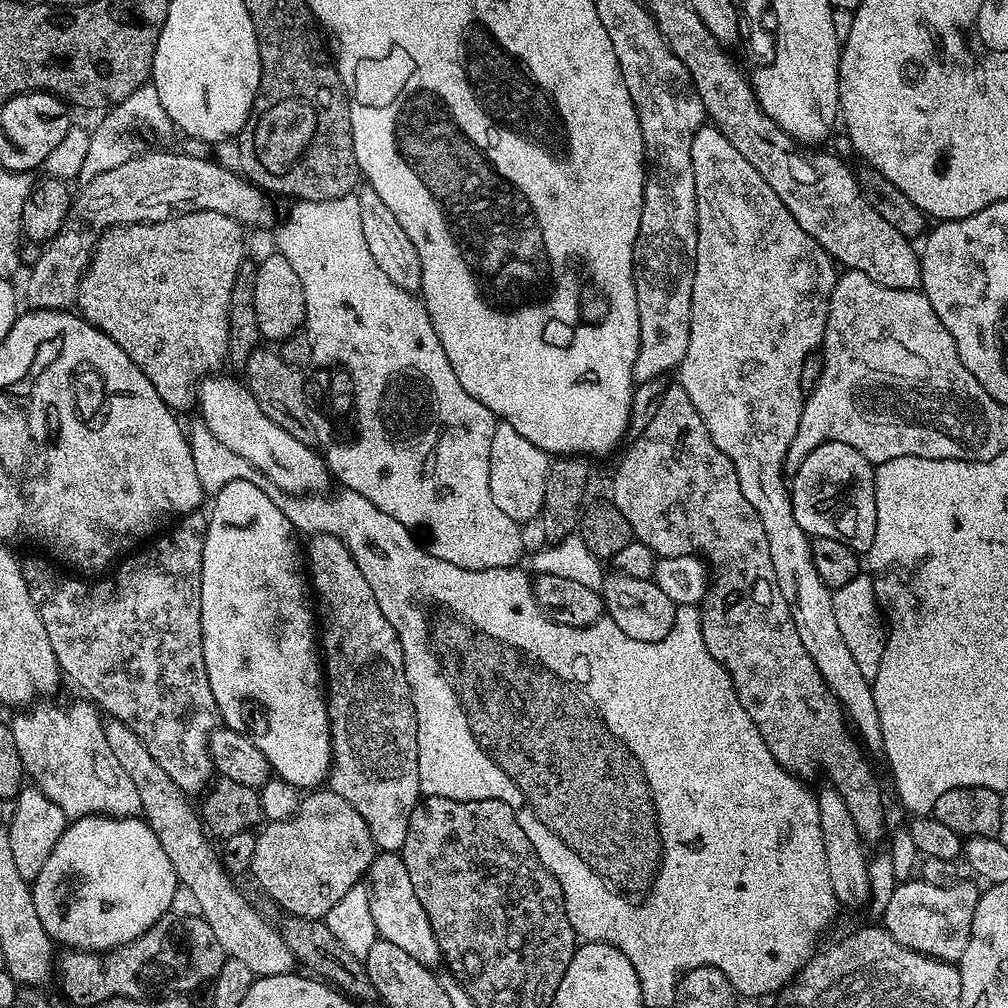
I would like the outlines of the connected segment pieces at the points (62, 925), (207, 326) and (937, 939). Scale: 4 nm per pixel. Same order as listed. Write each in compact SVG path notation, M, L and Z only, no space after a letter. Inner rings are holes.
M97 814L78 816L69 823L30 887L38 918L42 918L42 926L46 926L46 934L53 942L65 944L63 947L68 950L103 954L121 948L150 930L150 926L170 910L177 885L174 866L170 858L166 858L166 850L162 850L162 842L158 842L158 834L150 830L147 820L139 815Z
M214 210L187 212L153 224L117 224L96 243L92 260L80 279L75 307L102 330L150 378L158 398L173 410L197 403L200 381L215 373L228 354L228 303L238 266L246 259L245 229L232 216Z
M919 878L897 883L890 902L882 914L882 927L899 944L932 956L936 960L958 962L966 942L970 942L970 922L974 922L974 906L978 888L972 884L955 882L948 886L932 886Z

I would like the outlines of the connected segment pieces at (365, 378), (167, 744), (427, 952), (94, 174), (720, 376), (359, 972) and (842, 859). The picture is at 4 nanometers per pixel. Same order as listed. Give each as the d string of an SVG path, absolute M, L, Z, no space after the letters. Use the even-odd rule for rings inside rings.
M355 194L334 198L333 200L301 200L293 203L292 213L284 220L284 225L276 232L276 244L279 255L294 266L298 278L302 278L302 290L306 294L306 314L304 322L308 337L312 340L312 356L320 356L320 360L344 360L348 368L356 375L356 396L360 396L360 440L334 444L327 449L326 463L333 477L341 481L343 487L362 494L382 514L390 514L390 518L402 522L402 526L413 530L421 528L423 543L434 558L442 558L442 562L454 562L454 566L462 566L466 570L494 570L495 568L515 568L521 563L520 555L524 552L524 536L520 533L521 525L517 521L506 518L498 505L494 503L494 494L490 494L490 438L494 438L498 420L492 411L482 406L466 390L462 390L462 382L454 375L454 366L450 366L450 358L446 358L446 350L442 350L442 342L437 325L430 313L424 308L423 299L413 294L390 278L374 262L370 255L370 246L366 246L366 238L362 238L362 218L358 218L358 198Z
M197 510L189 512L187 516L179 517L167 529L169 532L165 536L157 535L147 545L149 548L145 552L137 551L135 554L121 559L115 569L115 571L117 570L116 581L113 584L87 584L84 581L87 579L77 578L65 571L63 567L57 566L51 559L43 560L40 556L32 556L28 561L25 559L20 565L22 574L26 578L26 590L30 590L30 598L38 610L38 618L42 618L42 626L46 626L46 638L50 638L50 646L54 650L56 661L60 664L61 673L67 679L69 676L85 692L81 693L95 704L97 709L103 710L105 713L108 711L109 717L121 720L126 726L130 726L130 730L134 730L134 734L138 734L138 738L142 738L142 742L146 746L146 750L150 750L154 762L158 762L158 766L162 766L162 770L166 770L166 774L170 774L173 782L186 794L203 793L213 783L214 769L208 749L208 739L213 730L221 727L222 724L218 702L214 702L214 690L210 690L210 678L206 678L206 658L202 654L202 590L200 587L202 586L202 550L208 529L208 516L202 513L203 511Z
M395 852L377 855L366 873L366 887L377 937L394 942L394 946L406 950L406 954L410 954L414 962L429 966L436 966L436 963L439 965L442 957L438 938L434 938L430 918L426 918L426 910L422 910L418 894L414 894L414 886L410 883L410 874L406 872L403 858Z
M150 82L144 84L130 98L113 104L103 113L100 125L90 132L90 147L86 149L86 159L82 162L79 179L87 182L98 178L98 174L106 174L106 170L114 170L114 166L122 166L130 157L137 155L136 132L157 132L164 136L168 131L173 131L172 119L166 114L162 106L162 98L158 98L158 90Z
M705 126L697 130L694 134L690 158L694 162L698 250L696 251L696 269L694 270L694 294L690 306L690 342L686 346L686 358L682 358L678 369L678 375L680 375L678 387L686 390L686 394L690 394L690 402L694 402L694 410L698 410L698 414L702 414L702 422L706 422L706 430L710 430L710 438L714 442L714 446L718 446L718 450L722 450L722 454L726 454L726 458L730 458L730 462L738 474L738 482L742 486L742 494L746 494L746 502L750 502L750 506L754 506L754 510L762 522L762 530L766 530L766 542L770 542L770 558L774 561L774 574L778 574L778 586L782 590L782 596L786 598L802 646L806 646L806 652L810 654L810 658L814 658L822 678L827 682L829 690L835 694L841 708L844 709L845 717L851 722L863 747L873 757L876 755L877 758L880 758L884 755L882 722L878 718L878 706L874 704L872 686L862 674L858 662L854 662L854 658L850 654L850 646L846 646L846 638L842 638L842 632L838 630L838 618L834 618L834 604L832 602L833 589L824 584L822 578L819 577L818 570L815 569L811 552L812 541L808 533L802 530L802 526L794 518L792 497L789 485L786 483L784 470L784 459L790 450L790 442L794 442L794 433L798 430L798 418L802 418L802 410L804 409L806 391L800 385L802 364L806 361L808 354L817 351L823 345L828 303L836 285L838 268L828 252L822 250L822 246L818 246L818 242L814 242L814 238L810 238L810 234L806 234L806 230L802 230L802 226L798 226L798 222L794 222L794 214L790 214L790 210L786 210L782 198L778 198L778 194L774 194L774 190L770 186L766 186L766 178L762 178L762 174L758 174L758 170L754 170L754 166L750 166L750 162L746 162L746 158L742 158L742 154L738 154L738 150L732 145L730 138L726 138L715 126Z
M284 918L284 921L279 921L278 927L280 936L286 942L293 961L301 969L307 970L313 977L335 986L353 1001L375 1001L377 999L374 982L370 982L370 974L366 974L363 960L354 958L354 954L350 954L350 950L343 948L342 942L338 942L338 938L334 938L334 934L330 934L330 930L323 920Z
M824 786L816 794L819 822L822 829L822 842L826 853L826 868L830 873L830 884L834 889L837 903L841 906L860 906L871 899L869 890L869 857L864 847L864 839L851 817L846 802L836 788Z

